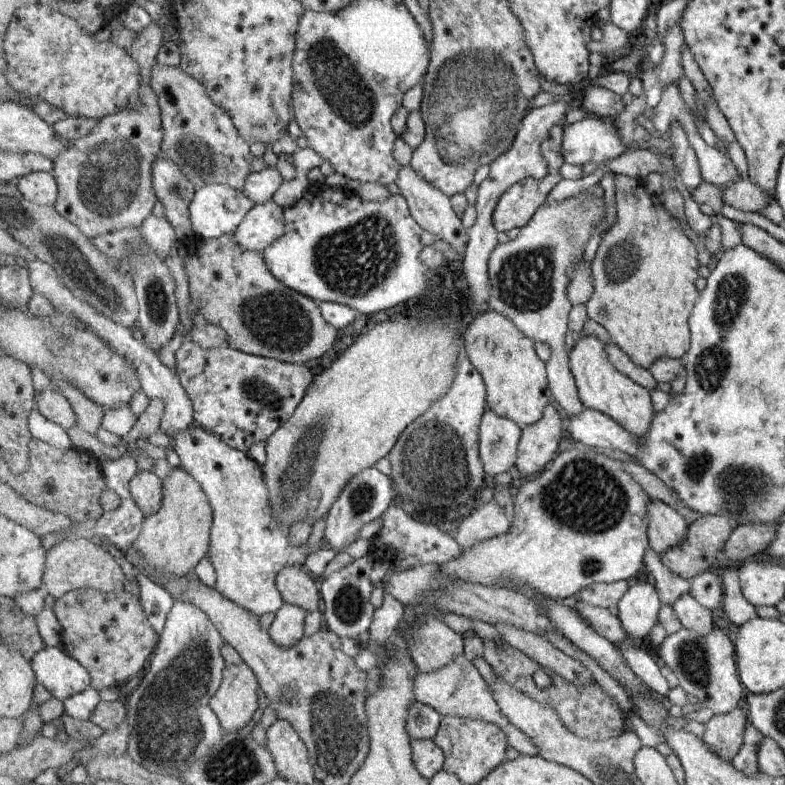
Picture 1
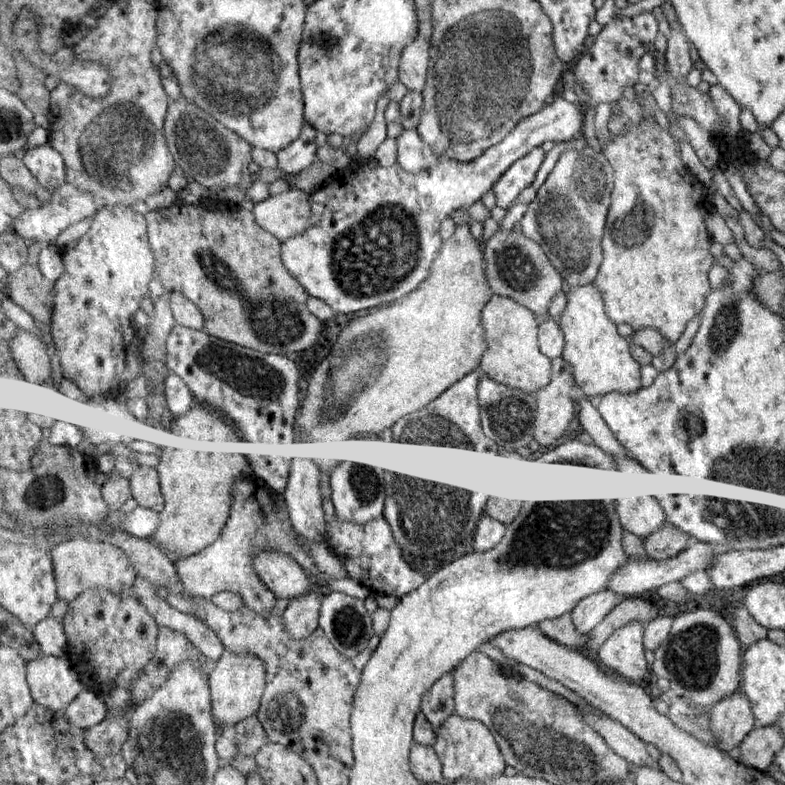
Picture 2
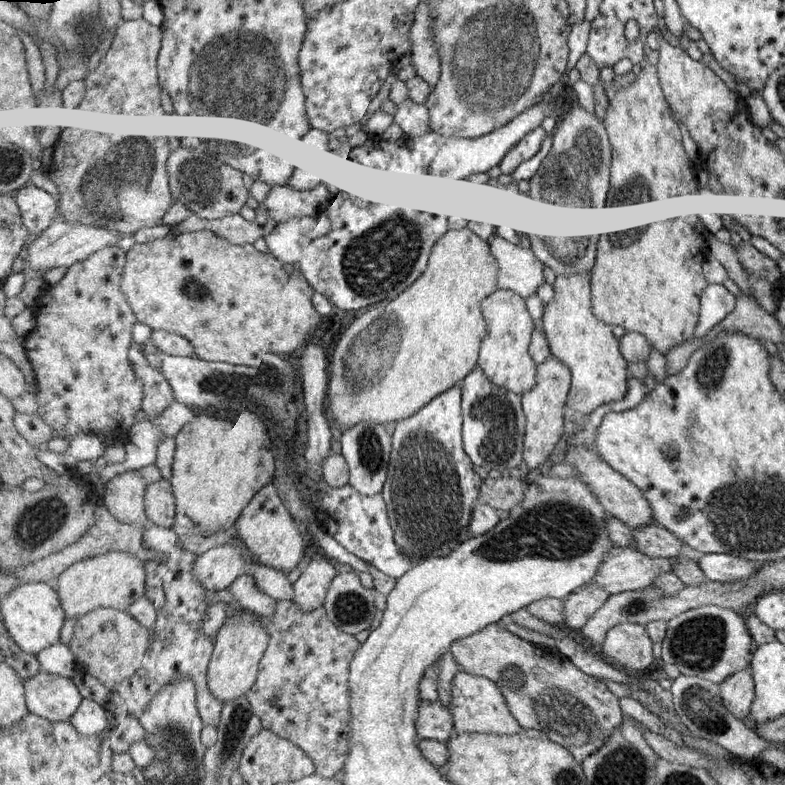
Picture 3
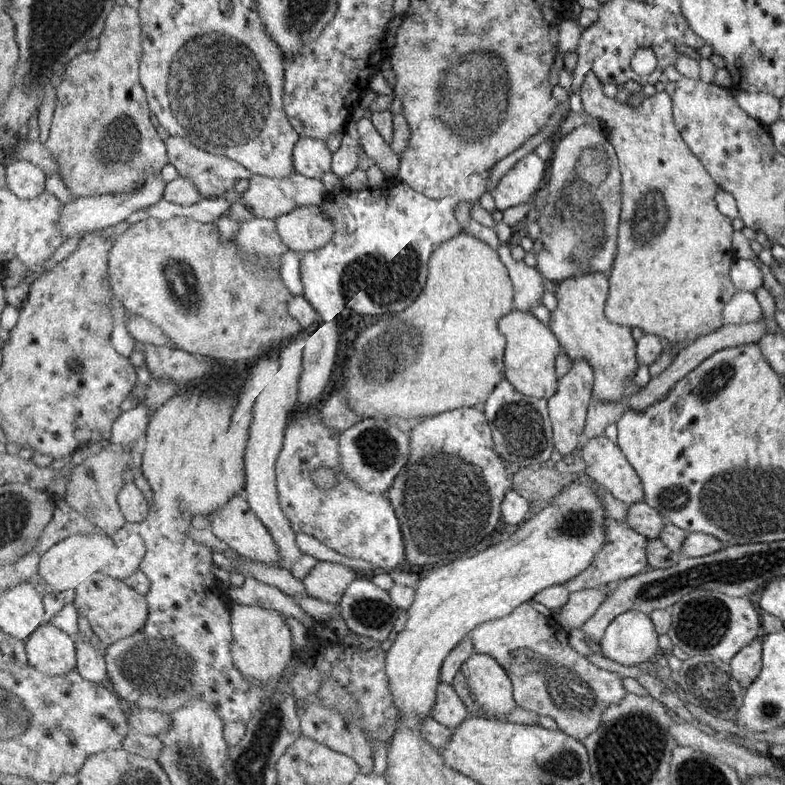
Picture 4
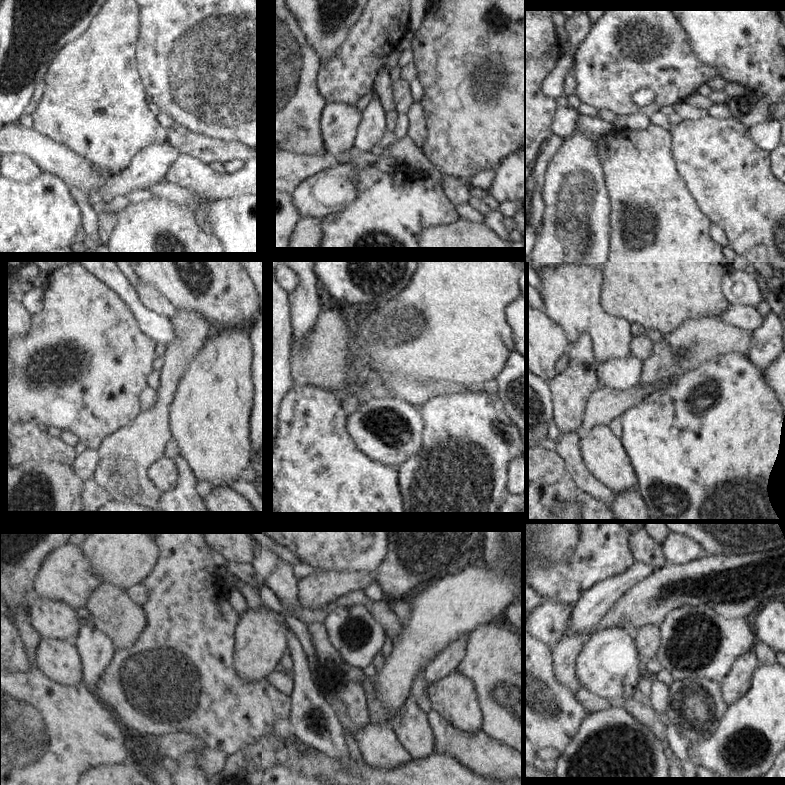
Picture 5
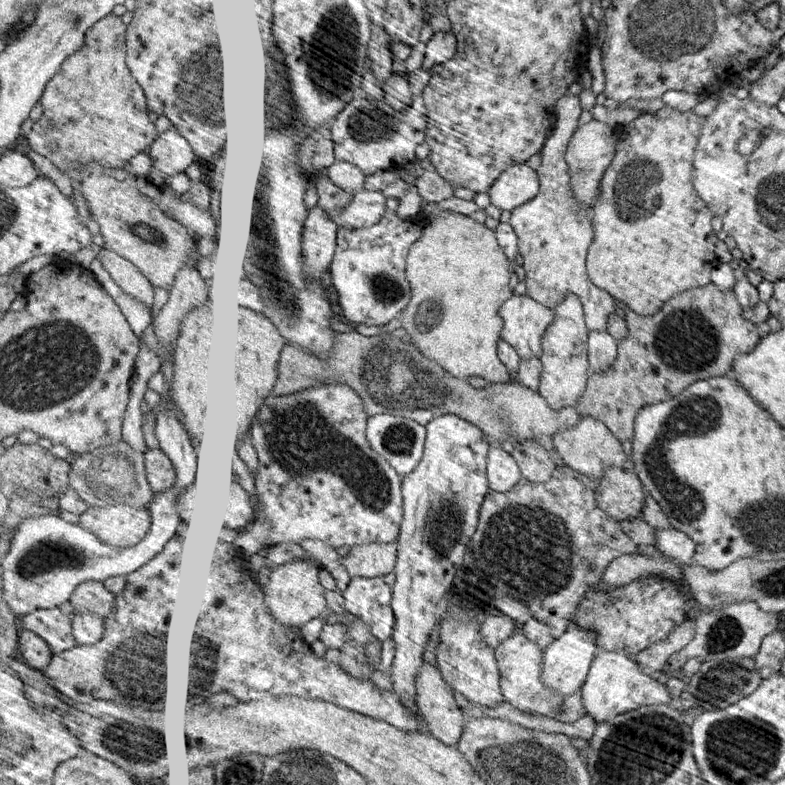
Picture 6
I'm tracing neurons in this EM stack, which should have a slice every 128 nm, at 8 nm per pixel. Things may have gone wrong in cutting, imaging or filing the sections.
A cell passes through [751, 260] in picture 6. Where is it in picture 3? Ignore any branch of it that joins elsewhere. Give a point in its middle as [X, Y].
[749, 171]

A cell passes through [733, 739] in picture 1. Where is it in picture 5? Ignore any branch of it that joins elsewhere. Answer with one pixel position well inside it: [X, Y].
[736, 687]

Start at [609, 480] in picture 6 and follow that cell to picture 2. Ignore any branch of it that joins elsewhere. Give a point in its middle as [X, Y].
[669, 542]

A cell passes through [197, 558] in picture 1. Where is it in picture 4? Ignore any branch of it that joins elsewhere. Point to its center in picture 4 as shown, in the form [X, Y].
[186, 453]

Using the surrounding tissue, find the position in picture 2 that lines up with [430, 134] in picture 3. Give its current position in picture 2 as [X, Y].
[420, 157]

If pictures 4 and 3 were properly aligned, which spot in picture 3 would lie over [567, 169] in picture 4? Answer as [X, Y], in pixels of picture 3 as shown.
[564, 138]

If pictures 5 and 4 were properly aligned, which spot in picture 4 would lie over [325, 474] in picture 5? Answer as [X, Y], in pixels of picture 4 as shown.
[317, 486]

